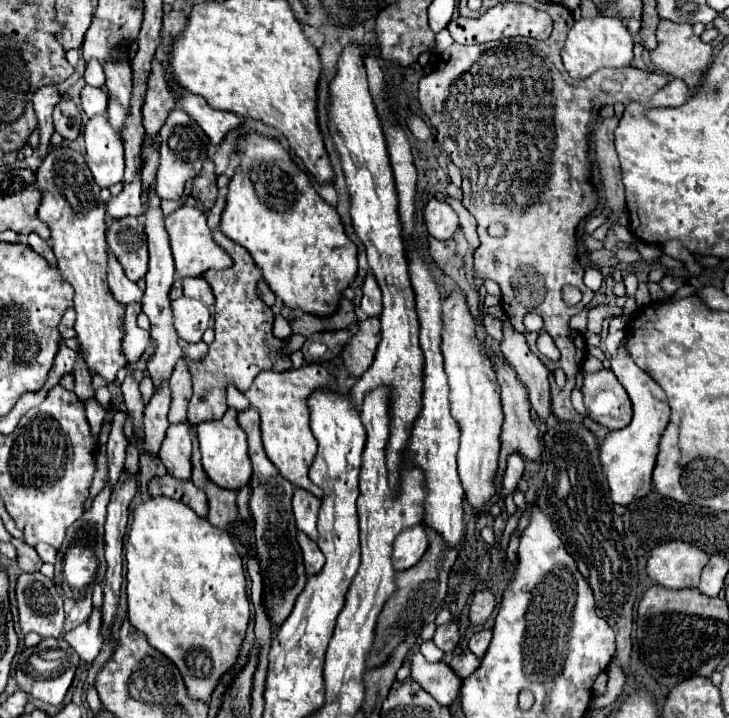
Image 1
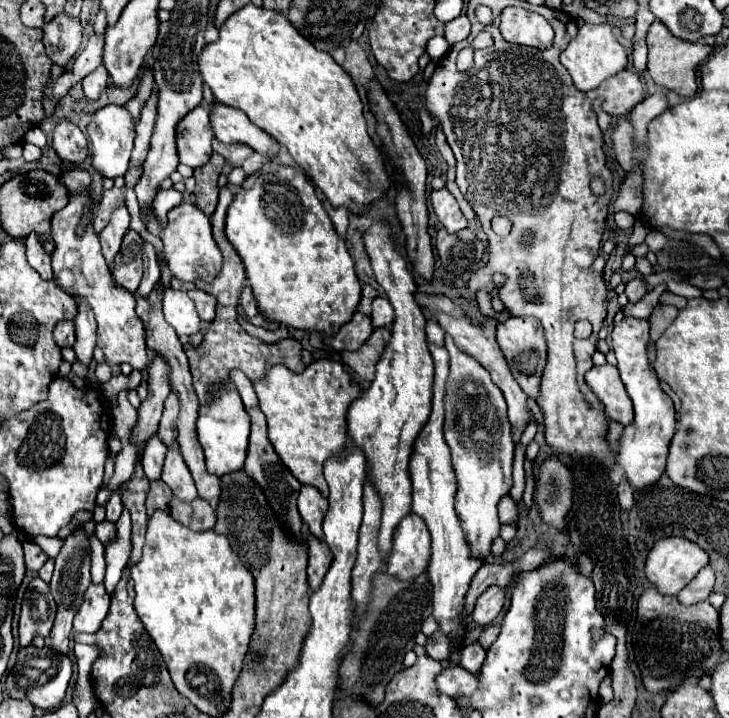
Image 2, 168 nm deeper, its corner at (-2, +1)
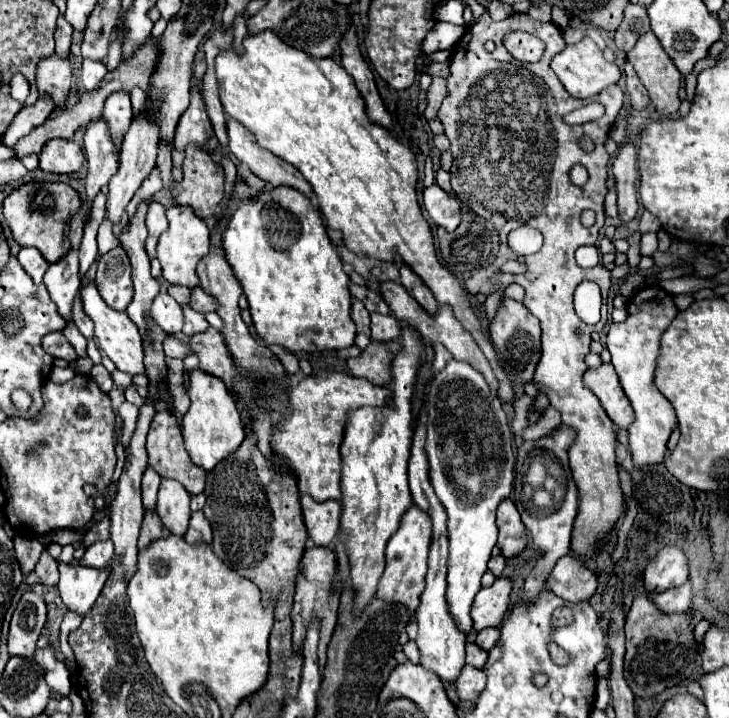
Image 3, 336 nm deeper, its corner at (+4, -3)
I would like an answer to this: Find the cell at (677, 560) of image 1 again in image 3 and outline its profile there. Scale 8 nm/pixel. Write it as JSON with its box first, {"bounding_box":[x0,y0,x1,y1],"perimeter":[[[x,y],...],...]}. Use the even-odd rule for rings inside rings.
{"bounding_box":[643,545,689,593],"perimeter":[[[665,545],[649,561],[643,577],[643,587],[647,593],[667,591],[679,587],[689,579],[689,565],[685,553],[675,545]]]}

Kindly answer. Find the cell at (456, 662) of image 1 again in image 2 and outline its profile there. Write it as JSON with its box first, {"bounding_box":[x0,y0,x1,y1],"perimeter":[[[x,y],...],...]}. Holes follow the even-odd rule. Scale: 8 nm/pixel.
{"bounding_box":[459,643,485,673],"perimeter":[[[471,643],[471,645],[465,645],[461,649],[461,659],[459,659],[459,665],[471,673],[477,673],[481,669],[485,661],[485,649],[479,645],[479,643]]]}

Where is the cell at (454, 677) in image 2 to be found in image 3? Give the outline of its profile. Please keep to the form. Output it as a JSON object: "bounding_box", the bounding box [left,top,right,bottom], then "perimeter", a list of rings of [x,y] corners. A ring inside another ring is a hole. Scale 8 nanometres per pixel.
{"bounding_box":[455,665,487,701],"perimeter":[[[465,665],[455,687],[463,701],[475,701],[479,697],[479,693],[485,689],[485,683],[487,683],[487,677],[485,677],[483,669]]]}

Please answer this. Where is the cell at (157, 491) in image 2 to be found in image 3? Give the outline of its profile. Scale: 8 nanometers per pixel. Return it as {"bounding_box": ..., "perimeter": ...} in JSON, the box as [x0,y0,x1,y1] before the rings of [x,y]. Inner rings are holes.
{"bounding_box":[139,513,171,549],"perimeter":[[[145,513],[145,519],[143,519],[143,525],[141,525],[141,535],[139,535],[139,549],[145,549],[155,539],[169,537],[169,535],[171,535],[169,529],[161,523],[157,513]]]}

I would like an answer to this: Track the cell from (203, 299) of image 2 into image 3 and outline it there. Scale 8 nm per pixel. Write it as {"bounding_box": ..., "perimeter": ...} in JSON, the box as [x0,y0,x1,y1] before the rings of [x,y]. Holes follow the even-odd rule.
{"bounding_box":[183,305,209,337],"perimeter":[[[189,305],[183,307],[183,313],[185,313],[185,325],[183,325],[183,333],[187,337],[195,335],[195,333],[203,333],[209,329],[209,323],[205,321],[205,317],[197,311],[193,311]]]}

